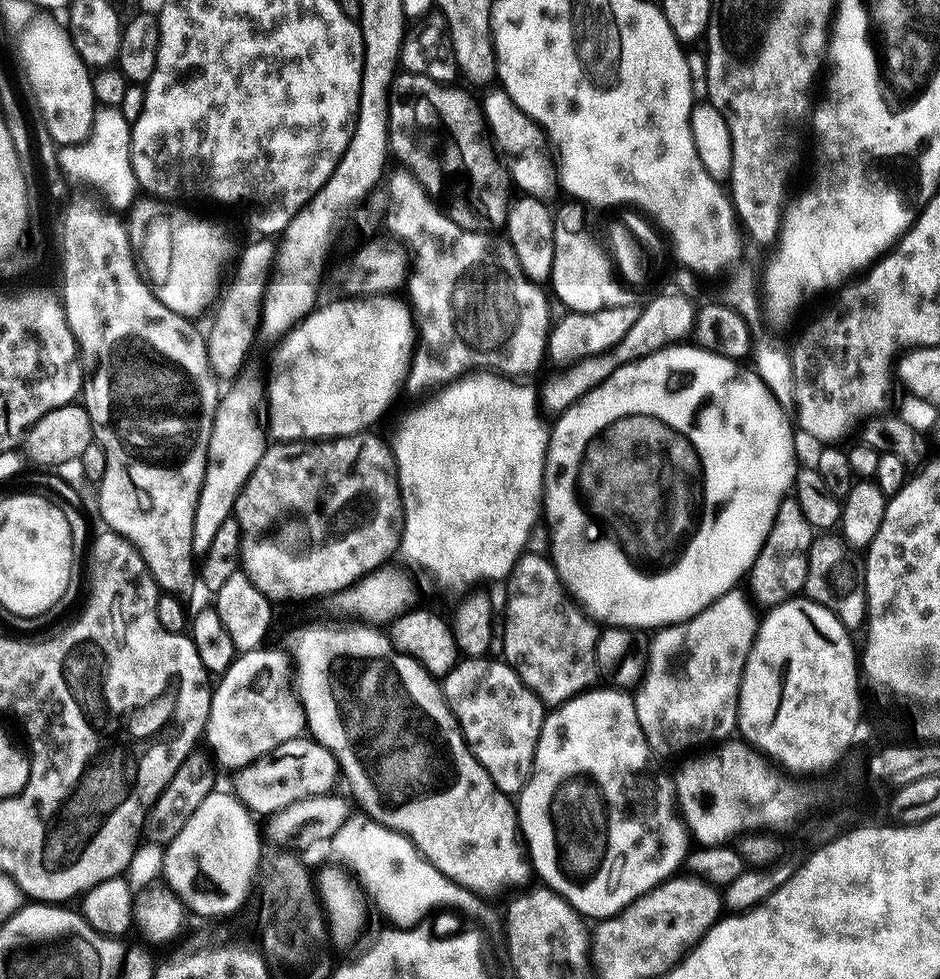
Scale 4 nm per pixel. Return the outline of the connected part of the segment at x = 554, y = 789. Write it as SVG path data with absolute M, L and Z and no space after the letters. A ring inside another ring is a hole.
M601 686L593 687L587 692L581 692L579 696L572 697L571 700L567 700L565 704L553 707L551 711L544 717L544 725L540 731L540 737L538 738L538 746L536 747L536 757L534 758L534 766L532 767L532 777L526 782L526 786L520 793L518 793L518 832L522 837L523 843L526 845L526 856L530 861L531 867L541 876L543 883L547 887L551 888L556 895L562 897L568 905L574 909L574 911L580 913L585 918L591 918L593 921L599 922L608 919L610 916L615 916L616 913L622 911L628 904L633 904L639 896L644 896L652 888L657 888L659 884L664 883L665 880L675 877L677 873L681 871L682 865L685 863L686 857L690 851L690 833L678 811L678 805L674 799L674 784L671 779L664 780L659 784L650 773L647 772L648 759L653 759L654 753L648 746L648 739L646 734L642 730L642 726L638 722L638 710L636 709L636 701L627 691L621 690L615 686L604 686L608 688L600 688Z

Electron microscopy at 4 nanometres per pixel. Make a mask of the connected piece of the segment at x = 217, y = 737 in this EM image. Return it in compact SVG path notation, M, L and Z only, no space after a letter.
M261 646L239 653L231 666L215 681L204 736L206 744L208 740L212 747L211 755L219 767L221 764L231 770L245 768L258 757L282 746L282 742L290 742L301 735L299 695L289 681L288 684L284 681L283 654L276 648L268 647Z

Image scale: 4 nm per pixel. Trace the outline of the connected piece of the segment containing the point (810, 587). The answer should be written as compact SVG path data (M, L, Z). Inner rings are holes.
M820 534L815 537L808 551L808 566L803 573L804 592L807 599L818 602L830 610L849 630L863 629L868 615L868 595L864 593L864 573L859 559L855 560L853 549L836 534Z

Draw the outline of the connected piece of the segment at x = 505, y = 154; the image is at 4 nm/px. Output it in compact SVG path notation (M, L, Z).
M503 90L495 91L482 100L482 111L491 143L506 165L511 183L515 187L517 184L523 195L551 201L551 196L558 192L558 168L550 155L550 144L544 129L535 124Z

